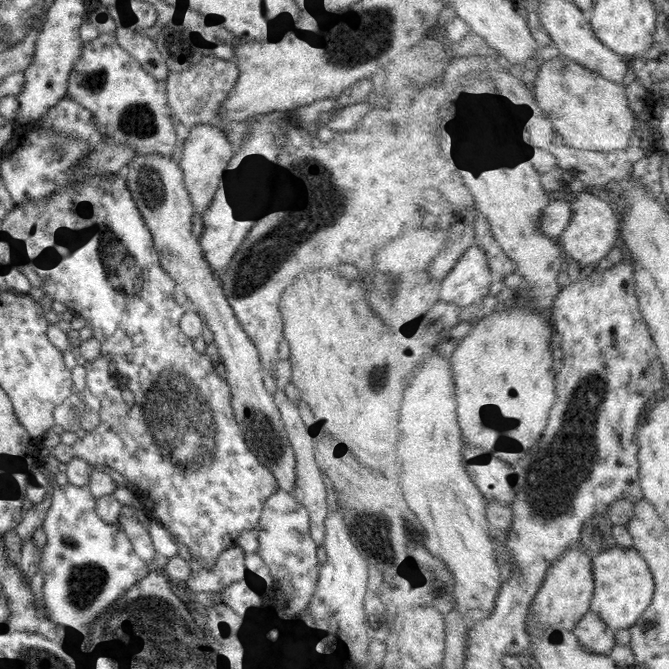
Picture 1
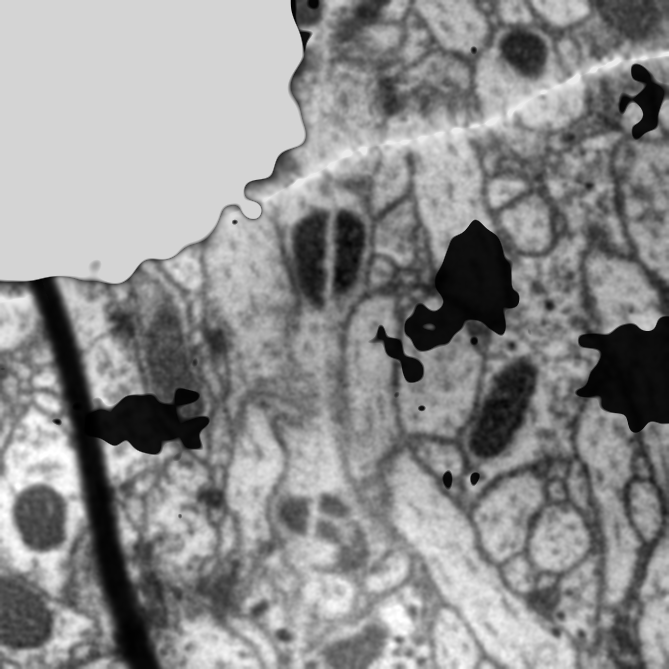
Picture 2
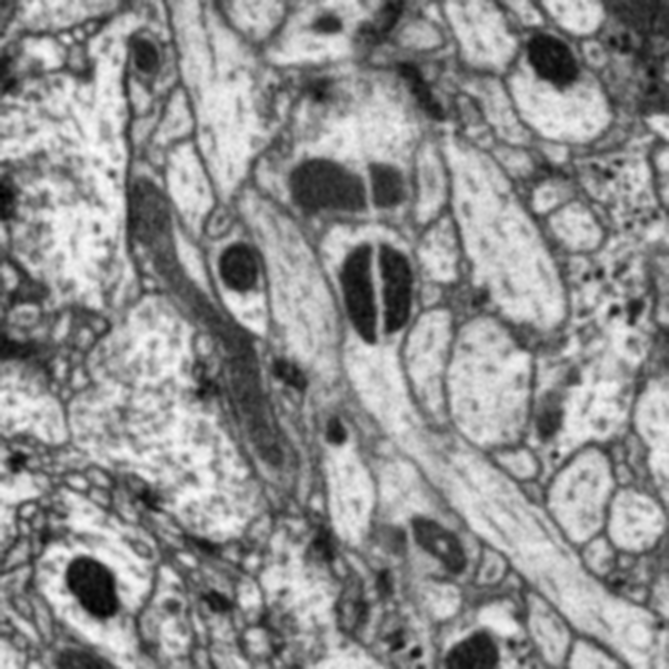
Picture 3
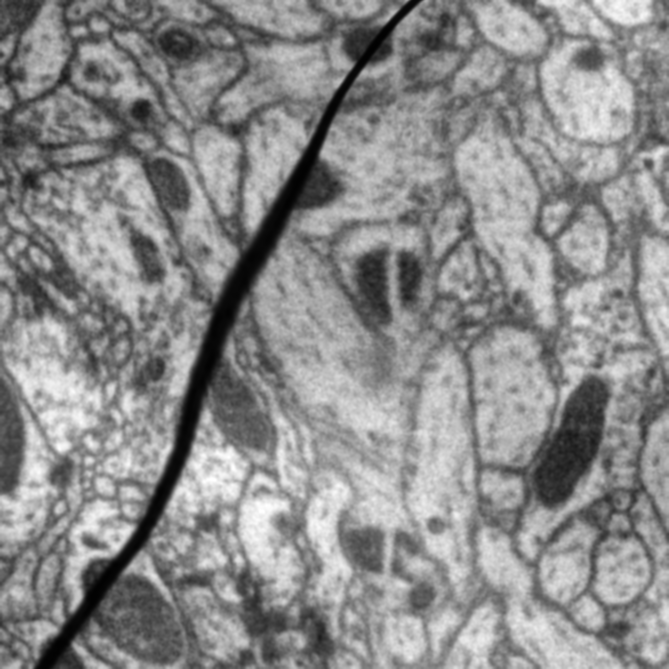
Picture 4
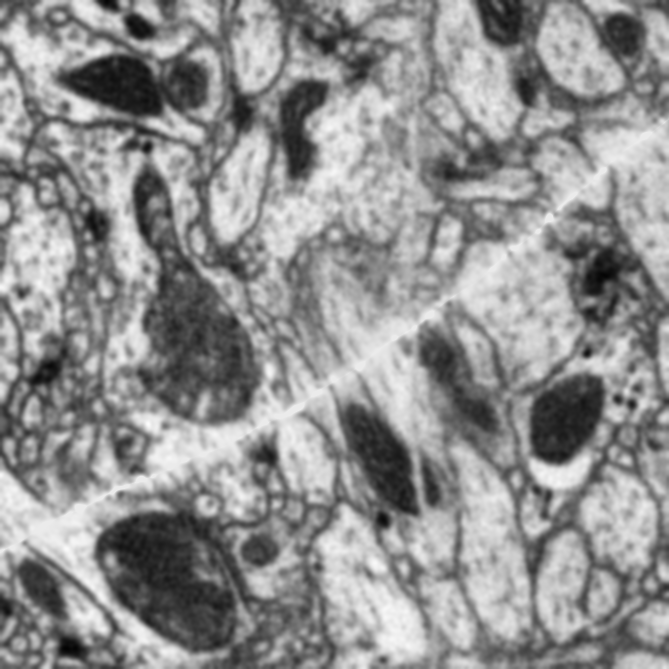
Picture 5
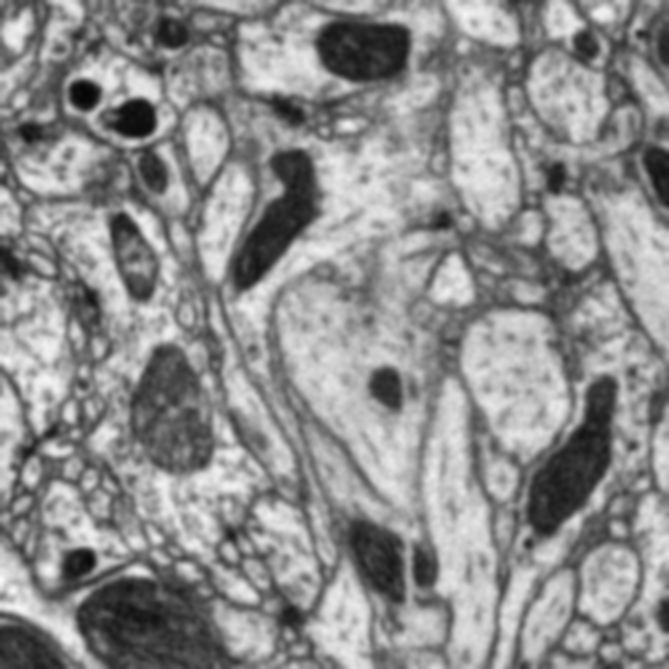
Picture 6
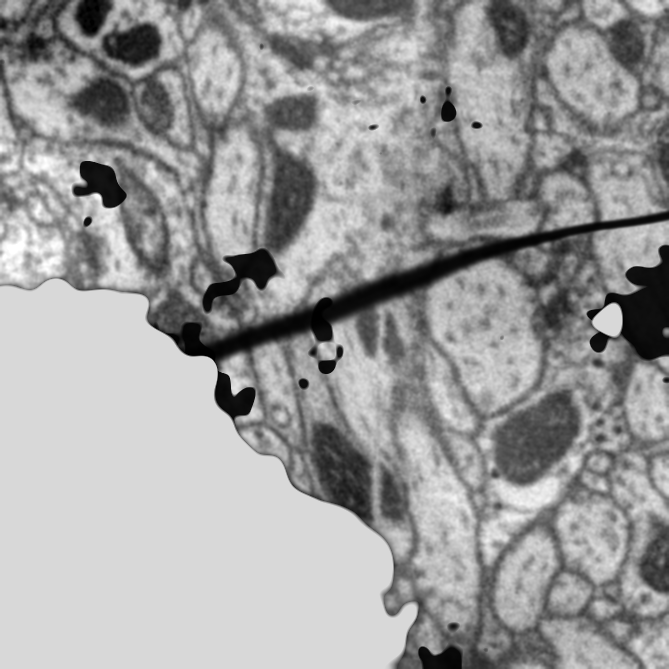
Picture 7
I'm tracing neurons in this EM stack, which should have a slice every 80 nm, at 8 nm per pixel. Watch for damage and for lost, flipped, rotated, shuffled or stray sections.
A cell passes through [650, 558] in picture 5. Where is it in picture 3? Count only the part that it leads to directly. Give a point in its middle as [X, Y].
[637, 520]

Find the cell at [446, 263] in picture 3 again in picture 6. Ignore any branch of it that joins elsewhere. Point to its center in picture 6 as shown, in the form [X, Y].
[453, 287]

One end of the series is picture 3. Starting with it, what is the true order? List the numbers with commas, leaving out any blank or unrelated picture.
3, 2, 4, 1, 6, 7, 5

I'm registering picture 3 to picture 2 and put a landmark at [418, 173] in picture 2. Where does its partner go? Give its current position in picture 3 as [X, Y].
[449, 195]

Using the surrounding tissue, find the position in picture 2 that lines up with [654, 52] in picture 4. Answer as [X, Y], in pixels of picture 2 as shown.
[583, 45]

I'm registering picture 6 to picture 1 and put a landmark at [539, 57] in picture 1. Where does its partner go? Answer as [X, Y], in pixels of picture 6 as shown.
[534, 54]

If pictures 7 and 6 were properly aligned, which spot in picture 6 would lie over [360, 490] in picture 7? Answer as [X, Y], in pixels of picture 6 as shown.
[393, 571]

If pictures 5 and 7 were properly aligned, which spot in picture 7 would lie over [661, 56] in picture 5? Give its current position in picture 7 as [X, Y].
[665, 69]

